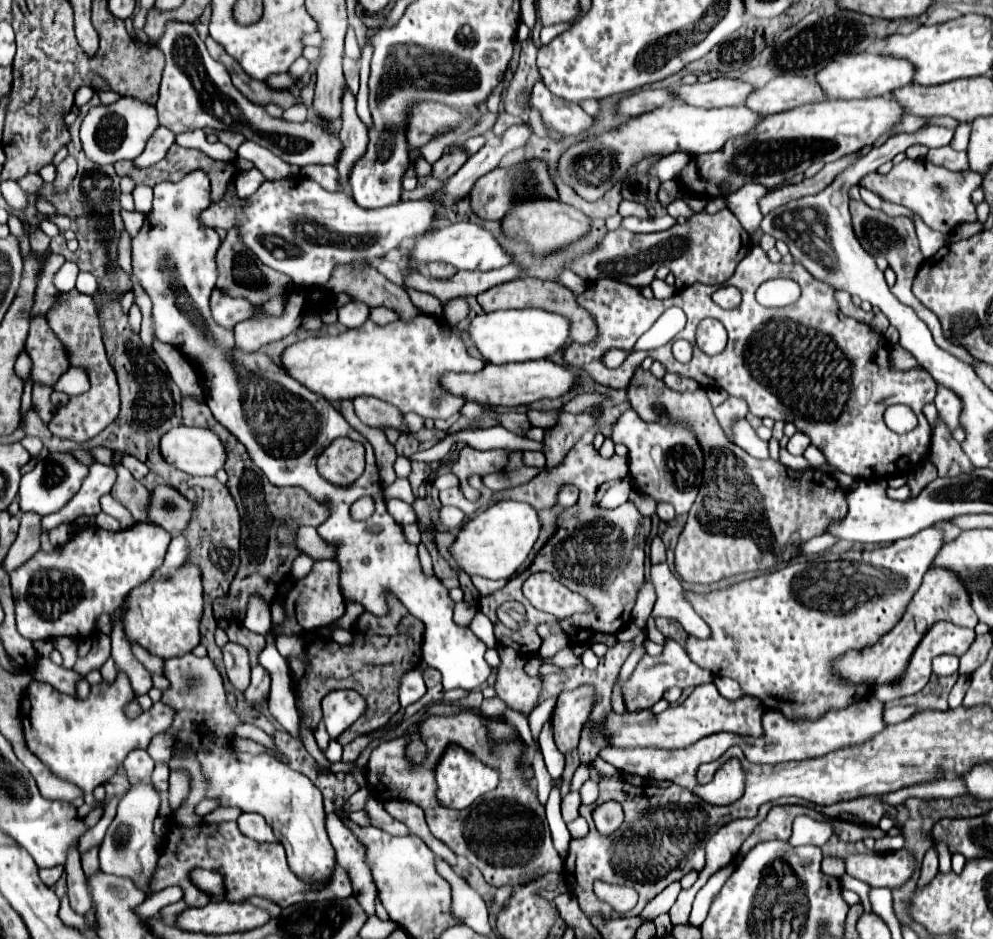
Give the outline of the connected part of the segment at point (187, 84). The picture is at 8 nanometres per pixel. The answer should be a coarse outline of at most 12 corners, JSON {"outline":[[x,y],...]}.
{"outline":[[168,21],[158,121],[238,131],[290,165],[336,163],[312,121],[266,115],[194,23]]}

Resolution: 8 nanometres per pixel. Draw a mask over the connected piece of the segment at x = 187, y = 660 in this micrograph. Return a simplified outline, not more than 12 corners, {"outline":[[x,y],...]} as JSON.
{"outline":[[210,657],[164,661],[172,757],[196,759],[206,799],[260,813],[304,881],[334,849],[322,793],[242,725]]}

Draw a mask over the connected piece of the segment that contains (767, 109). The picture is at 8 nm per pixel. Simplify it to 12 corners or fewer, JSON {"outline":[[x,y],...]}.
{"outline":[[782,75],[746,105],[774,115],[830,97],[816,79]]}

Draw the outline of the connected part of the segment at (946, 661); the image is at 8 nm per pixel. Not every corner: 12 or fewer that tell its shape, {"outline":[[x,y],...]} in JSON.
{"outline":[[940,655],[932,661],[936,675],[958,671],[956,655]]}

